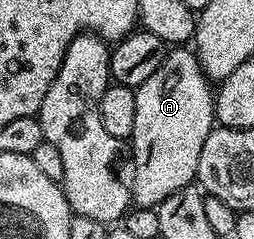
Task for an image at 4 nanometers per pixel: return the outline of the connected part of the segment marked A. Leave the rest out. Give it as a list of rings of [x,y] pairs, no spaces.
[[[185,45],[174,46],[161,67],[135,90],[135,129],[131,136],[133,203],[156,208],[171,193],[196,180],[203,141],[215,126],[215,91],[196,54]]]

